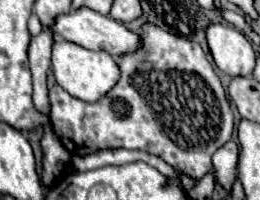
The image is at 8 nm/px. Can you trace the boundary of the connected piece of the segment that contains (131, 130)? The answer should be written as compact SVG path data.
M145 24L143 30L145 32L139 34L143 40L143 48L137 50L135 54L125 54L117 60L121 68L121 78L99 102L87 104L83 100L77 100L57 84L49 90L51 98L49 118L53 132L61 140L61 144L75 156L93 154L105 148L147 150L149 154L155 154L161 160L165 160L173 170L197 182L207 172L213 172L211 158L225 142L231 140L235 128L225 88L197 42L169 34L153 24Z

